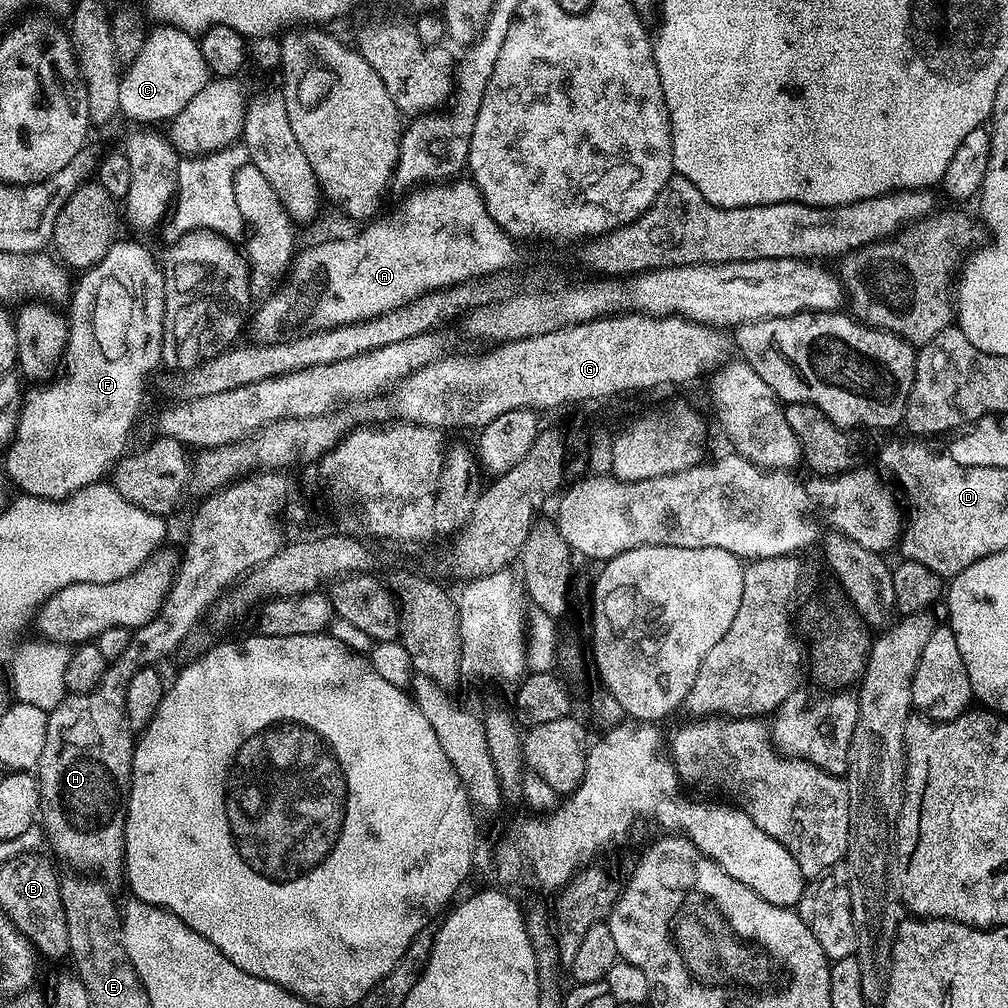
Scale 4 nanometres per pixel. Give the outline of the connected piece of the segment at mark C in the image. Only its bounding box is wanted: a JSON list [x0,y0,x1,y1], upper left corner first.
[121,26,208,122]

